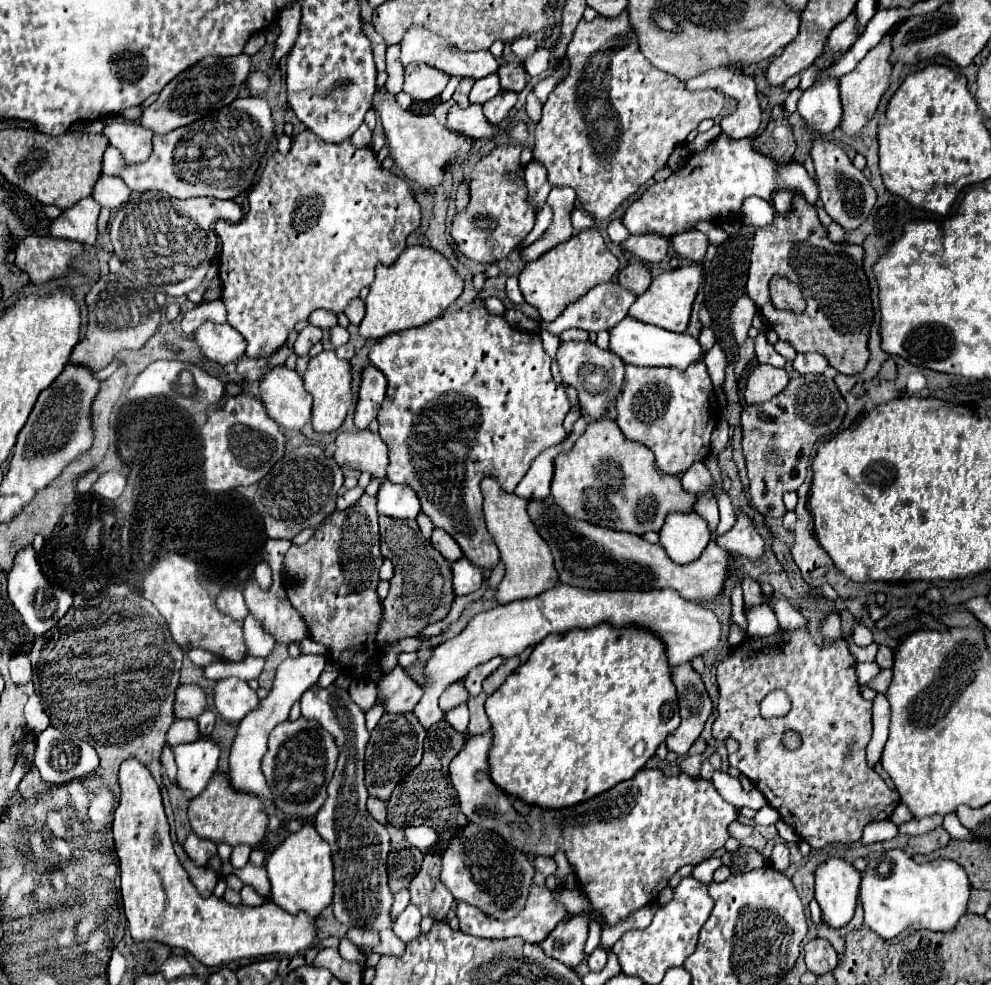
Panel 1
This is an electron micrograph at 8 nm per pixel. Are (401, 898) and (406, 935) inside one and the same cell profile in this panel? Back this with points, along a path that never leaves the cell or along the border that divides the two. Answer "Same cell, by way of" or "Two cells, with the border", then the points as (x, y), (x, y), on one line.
Two cells, with the border (393, 921), (397, 919), (397, 917), (410, 904)

